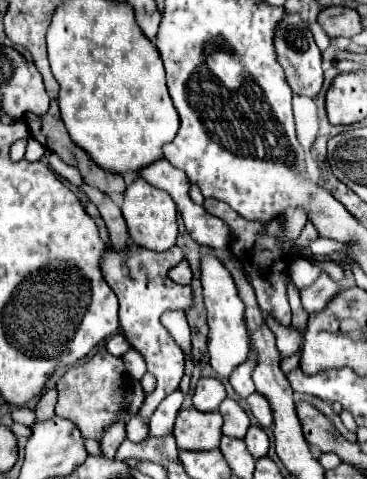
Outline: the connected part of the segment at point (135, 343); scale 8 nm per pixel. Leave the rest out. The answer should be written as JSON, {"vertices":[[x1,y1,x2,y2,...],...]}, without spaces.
{"vertices":[[130,242,126,248,114,248,112,244,106,246,100,270,108,286,114,290,120,302,120,326,126,336,126,340,132,344,134,350,138,350,148,366,148,372,156,376,158,384,152,394,146,396,142,404,142,416,128,416,126,418,126,438,130,442,142,442,148,436,146,422,156,410,156,406,172,394,182,376,184,376,184,354,180,354,180,348,176,346,174,338,168,334,168,330,160,324,160,318,164,312,188,312,194,306,194,292,192,286,182,286,170,280,168,272,184,260,184,250,180,246,172,246,168,252,158,254,148,248,142,248,134,242]]}

